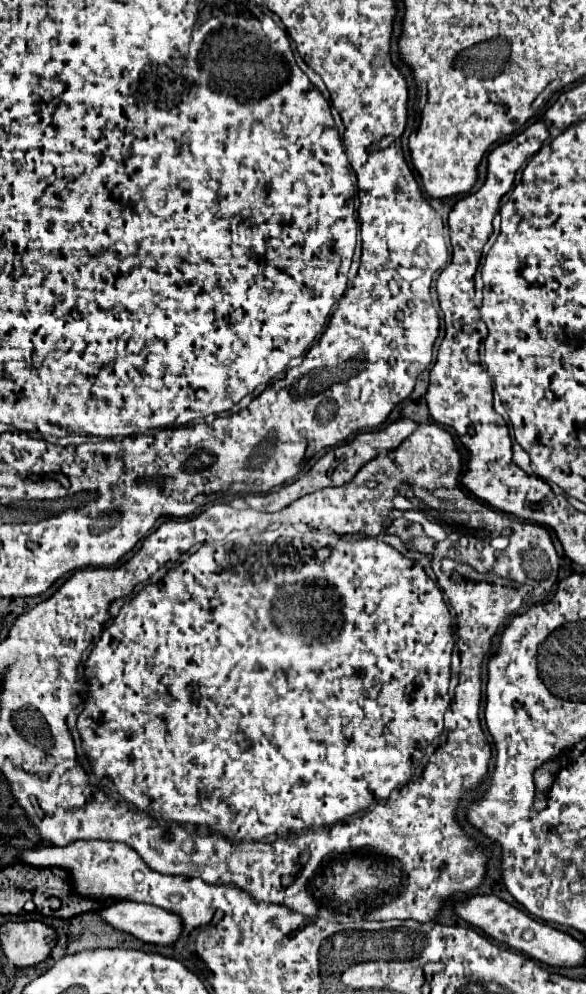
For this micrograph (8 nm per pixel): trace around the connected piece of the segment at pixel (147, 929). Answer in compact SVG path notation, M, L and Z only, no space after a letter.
M119 901L97 911L97 915L113 929L131 933L133 937L155 945L173 945L179 941L183 931L183 923L177 913L147 903Z

